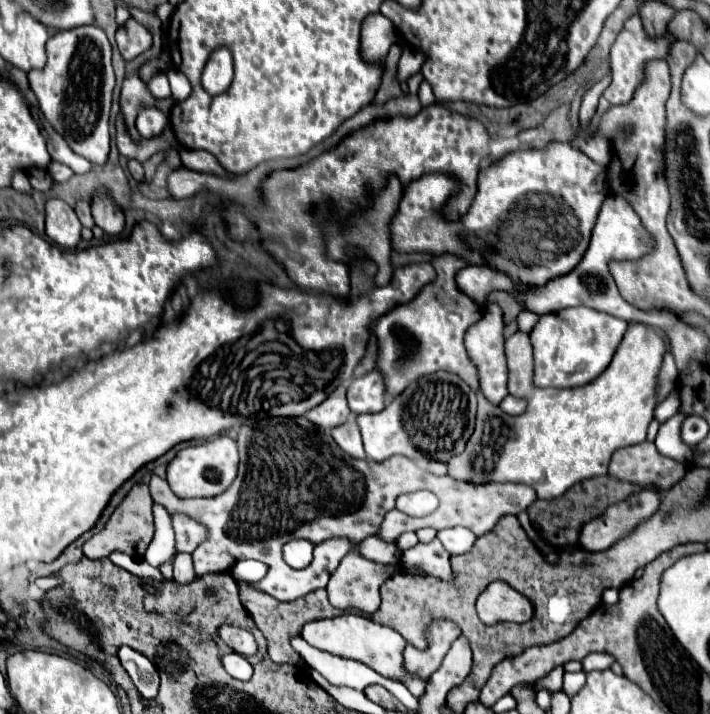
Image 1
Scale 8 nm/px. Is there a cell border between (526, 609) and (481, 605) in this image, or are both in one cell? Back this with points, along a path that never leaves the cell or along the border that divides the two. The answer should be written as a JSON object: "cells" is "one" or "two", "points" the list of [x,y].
{"cells":"one","points":[[505,607]]}

